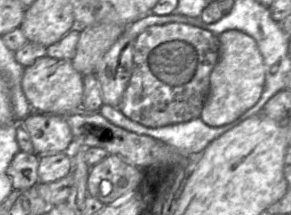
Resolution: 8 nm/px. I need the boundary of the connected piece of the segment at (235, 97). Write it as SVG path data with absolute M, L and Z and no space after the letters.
M240 30L218 36L219 60L210 74L210 87L200 118L210 127L220 127L239 118L260 99L265 85L265 65L257 42Z

